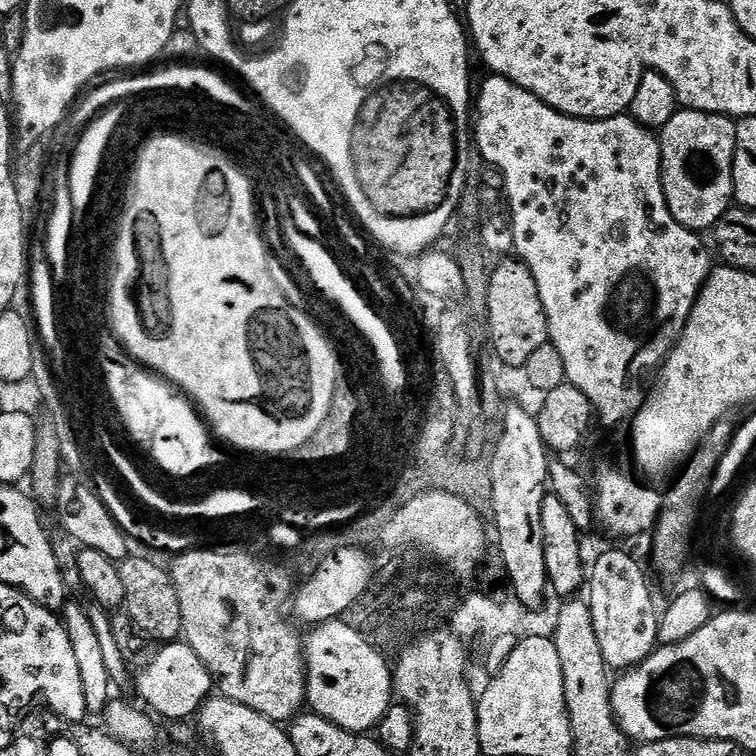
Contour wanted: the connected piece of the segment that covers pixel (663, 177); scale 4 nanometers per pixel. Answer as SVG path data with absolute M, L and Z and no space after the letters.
M678 110L672 115L670 122L666 122L666 126L659 129L660 181L666 206L673 218L691 232L704 234L707 233L707 228L708 231L715 229L716 223L727 214L733 203L732 163L736 153L736 125L737 121L731 116L719 116L713 112Z

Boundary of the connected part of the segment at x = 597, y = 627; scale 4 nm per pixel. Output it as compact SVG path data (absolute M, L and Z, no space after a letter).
M622 550L602 553L590 566L589 590L588 601L594 634L598 634L598 646L602 646L602 658L606 658L609 669L635 668L650 653L656 651L656 635L660 629L659 611L654 604L646 576L634 557Z

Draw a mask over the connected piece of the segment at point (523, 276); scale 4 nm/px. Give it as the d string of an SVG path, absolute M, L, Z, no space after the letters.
M511 259L504 260L497 268L495 266L491 269L487 295L489 318L486 330L501 365L524 367L524 363L530 359L530 354L534 354L534 350L538 350L538 346L549 343L548 323L542 298L538 298L538 286L534 282L534 274L530 274L523 260Z

